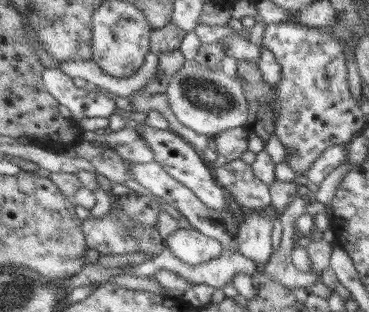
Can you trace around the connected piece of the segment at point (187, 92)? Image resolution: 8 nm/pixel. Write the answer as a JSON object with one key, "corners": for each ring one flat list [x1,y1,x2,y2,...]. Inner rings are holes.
{"corners":[[185,61,167,85,167,102,175,119,186,128,203,135,207,141,229,128,248,123,248,104,241,83,221,71,201,67,196,61]]}

